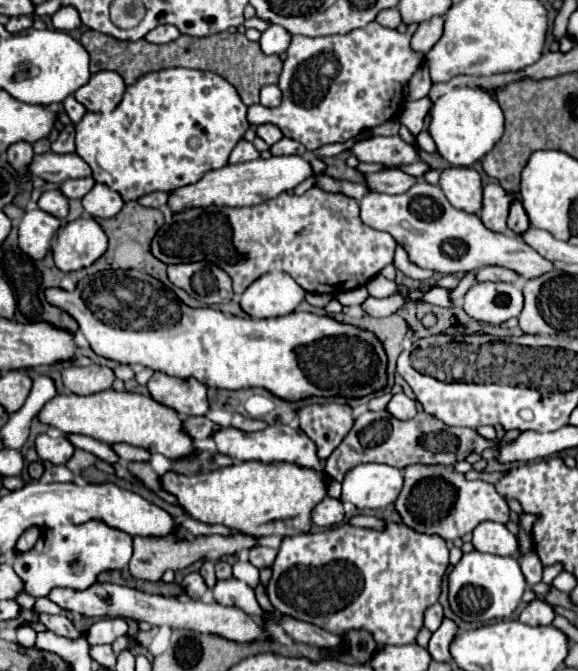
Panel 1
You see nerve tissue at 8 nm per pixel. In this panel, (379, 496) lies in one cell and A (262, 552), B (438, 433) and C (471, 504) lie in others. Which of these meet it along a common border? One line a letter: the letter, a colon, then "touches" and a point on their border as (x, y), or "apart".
A: apart
B: touches (373, 463)
C: touches (401, 488)

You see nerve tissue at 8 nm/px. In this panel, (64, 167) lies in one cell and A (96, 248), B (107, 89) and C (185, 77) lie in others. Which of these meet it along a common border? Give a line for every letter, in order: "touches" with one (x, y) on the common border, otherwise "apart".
A: apart
B: apart
C: touches (85, 163)

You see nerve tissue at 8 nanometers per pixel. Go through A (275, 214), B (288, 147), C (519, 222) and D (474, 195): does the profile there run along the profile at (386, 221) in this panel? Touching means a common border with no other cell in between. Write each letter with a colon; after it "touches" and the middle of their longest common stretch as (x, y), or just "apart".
A: touches (375, 228)
B: apart
C: touches (514, 234)
D: touches (453, 205)

